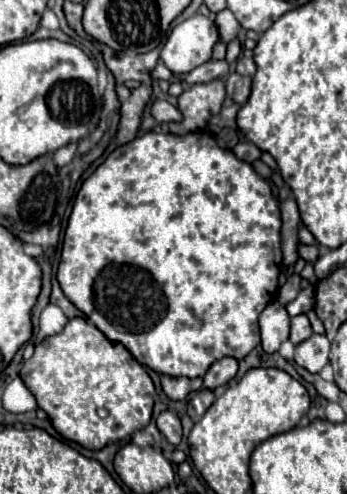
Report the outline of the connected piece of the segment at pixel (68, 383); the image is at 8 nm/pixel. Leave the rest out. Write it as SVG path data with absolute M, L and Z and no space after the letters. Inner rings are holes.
M71 318L59 334L49 336L41 344L37 344L35 354L23 362L19 376L35 396L39 408L47 412L55 430L67 440L81 444L83 448L101 450L111 442L129 438L135 430L145 428L151 420L155 386L147 370L129 354L125 346L111 342L99 328L89 324L85 318ZM101 408L107 410L105 418L97 414Z

